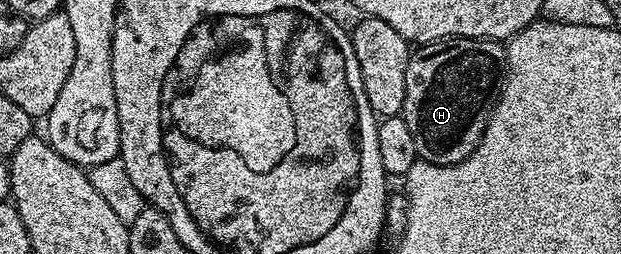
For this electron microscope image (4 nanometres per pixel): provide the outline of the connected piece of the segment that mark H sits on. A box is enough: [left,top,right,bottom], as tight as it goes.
[401,39,506,165]

